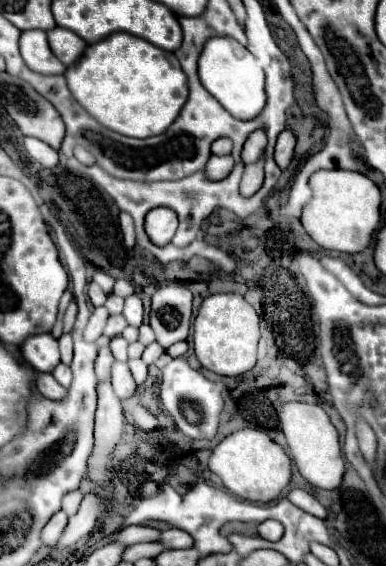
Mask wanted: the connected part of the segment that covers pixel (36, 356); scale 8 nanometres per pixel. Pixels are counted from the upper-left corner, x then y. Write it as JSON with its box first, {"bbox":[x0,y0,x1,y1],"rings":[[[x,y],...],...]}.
{"bbox":[20,335,60,373],"rings":[[[32,335],[22,343],[20,347],[22,357],[36,369],[36,371],[46,371],[52,373],[54,367],[60,363],[60,353],[58,353],[58,341],[50,335]]]}

